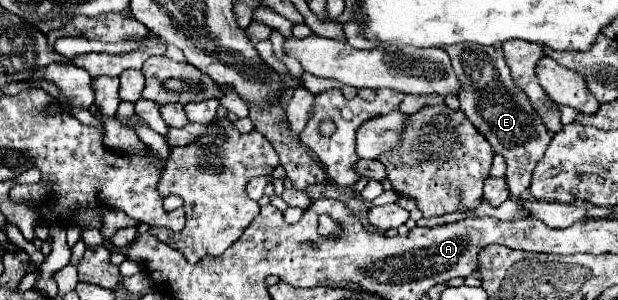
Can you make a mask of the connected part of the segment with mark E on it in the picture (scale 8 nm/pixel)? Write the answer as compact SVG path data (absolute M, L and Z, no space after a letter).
M460 42L454 46L444 46L448 52L454 72L458 74L462 86L462 98L460 98L460 110L466 114L466 118L476 126L476 130L492 144L496 154L502 154L508 170L506 170L506 182L510 196L518 198L532 180L532 172L540 158L544 156L546 146L552 140L552 132L546 130L534 108L530 106L530 100L514 82L510 80L510 70L504 62L502 48L500 46L480 46L476 42Z

